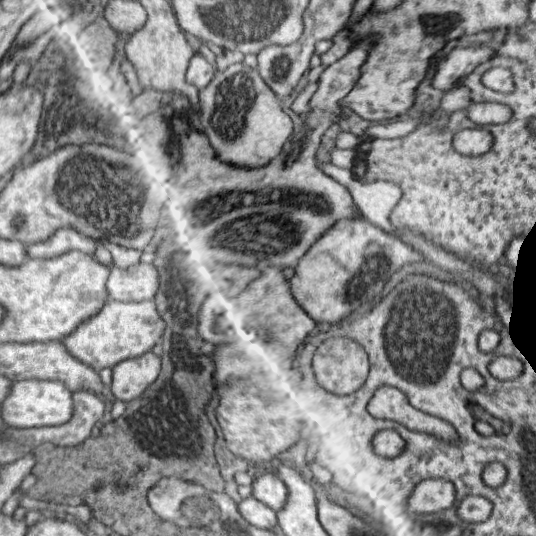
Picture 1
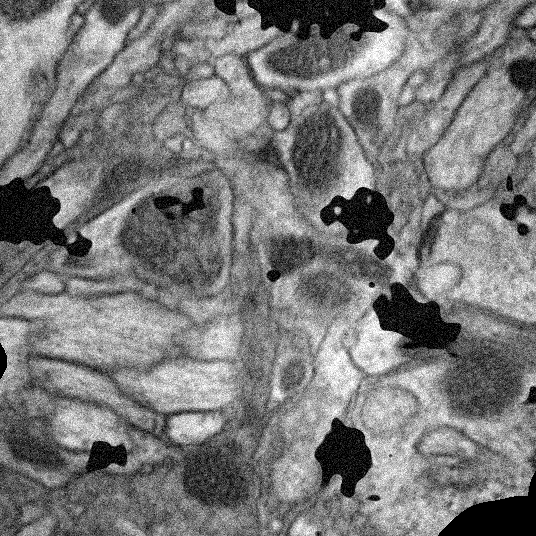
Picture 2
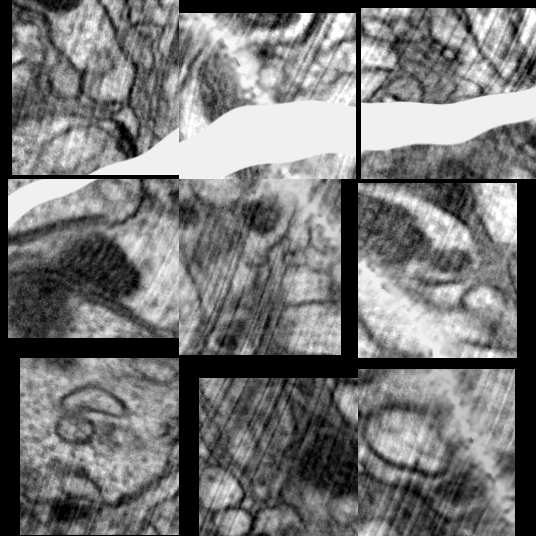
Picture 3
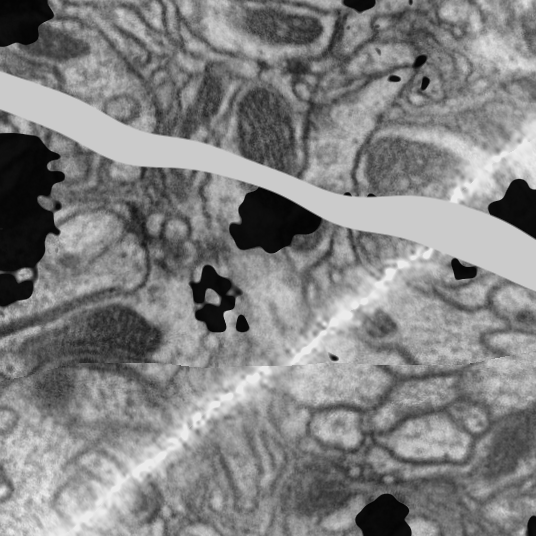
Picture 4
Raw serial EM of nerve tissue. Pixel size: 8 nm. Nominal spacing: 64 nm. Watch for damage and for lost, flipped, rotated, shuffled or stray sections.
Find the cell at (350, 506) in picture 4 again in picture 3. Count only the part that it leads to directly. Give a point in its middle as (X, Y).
(342, 510)

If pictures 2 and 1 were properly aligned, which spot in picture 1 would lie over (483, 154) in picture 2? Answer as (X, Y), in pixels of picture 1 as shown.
(408, 92)

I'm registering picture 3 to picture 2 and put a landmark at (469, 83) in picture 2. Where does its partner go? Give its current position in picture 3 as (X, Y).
(111, 8)

